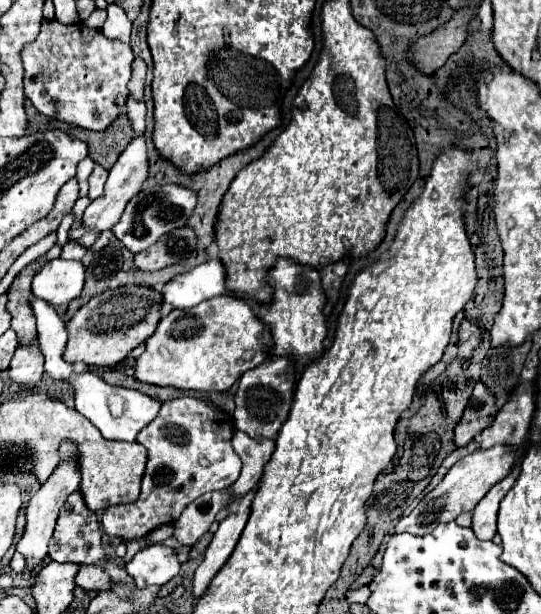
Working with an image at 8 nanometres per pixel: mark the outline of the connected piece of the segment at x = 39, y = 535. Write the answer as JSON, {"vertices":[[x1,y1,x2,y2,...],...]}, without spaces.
{"vertices":[[64,442,64,446,60,446,60,466,54,470,54,474,48,478,46,484,40,486,40,490,30,498,28,508,26,508,26,530,24,536,20,538,20,542,16,544,16,550,26,558,26,570,24,570,24,580,32,582,38,576,38,570,42,566,42,560,48,556,48,542,52,538,56,520,58,520,58,512,64,506,66,498,78,490,80,484,80,470,76,470,76,446,72,446,72,442]]}

